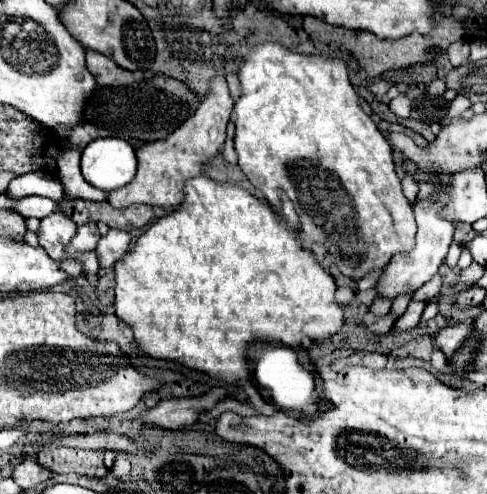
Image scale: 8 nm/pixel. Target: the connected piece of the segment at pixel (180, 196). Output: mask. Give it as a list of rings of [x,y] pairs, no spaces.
[[[214,78],[210,92],[204,96],[198,110],[172,134],[164,140],[156,140],[144,144],[136,150],[138,172],[126,188],[118,188],[118,192],[108,194],[108,202],[114,208],[128,208],[132,204],[150,204],[174,210],[184,200],[184,184],[186,180],[200,176],[204,164],[214,160],[220,154],[220,148],[226,140],[226,124],[230,120],[234,100],[228,92],[228,84],[224,78]]]

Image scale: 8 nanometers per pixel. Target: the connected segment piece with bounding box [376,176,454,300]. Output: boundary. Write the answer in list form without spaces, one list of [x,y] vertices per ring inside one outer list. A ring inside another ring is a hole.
[[[440,176],[440,180],[436,184],[418,182],[420,192],[418,192],[418,200],[414,204],[414,216],[416,216],[416,224],[418,224],[416,246],[414,246],[414,250],[404,252],[404,254],[396,254],[390,260],[390,264],[384,268],[384,272],[380,274],[378,284],[376,284],[378,296],[394,300],[400,294],[416,292],[424,282],[428,282],[438,272],[440,264],[444,262],[444,258],[448,254],[448,246],[452,244],[452,236],[454,236],[454,224],[448,220],[442,220],[438,216],[438,212],[442,210],[442,204],[446,204],[448,182],[450,182],[450,176]]]

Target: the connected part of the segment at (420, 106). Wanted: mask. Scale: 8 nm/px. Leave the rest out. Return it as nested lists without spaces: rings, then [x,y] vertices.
[[[423,97],[413,101],[410,117],[427,123],[439,122],[448,108],[449,103],[441,97]]]

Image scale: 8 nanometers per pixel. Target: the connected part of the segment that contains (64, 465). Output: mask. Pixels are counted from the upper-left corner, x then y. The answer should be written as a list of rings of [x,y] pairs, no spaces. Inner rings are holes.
[[[44,446],[36,462],[54,474],[78,474],[90,478],[104,478],[108,474],[104,466],[104,450],[76,450],[76,448],[50,448]]]

